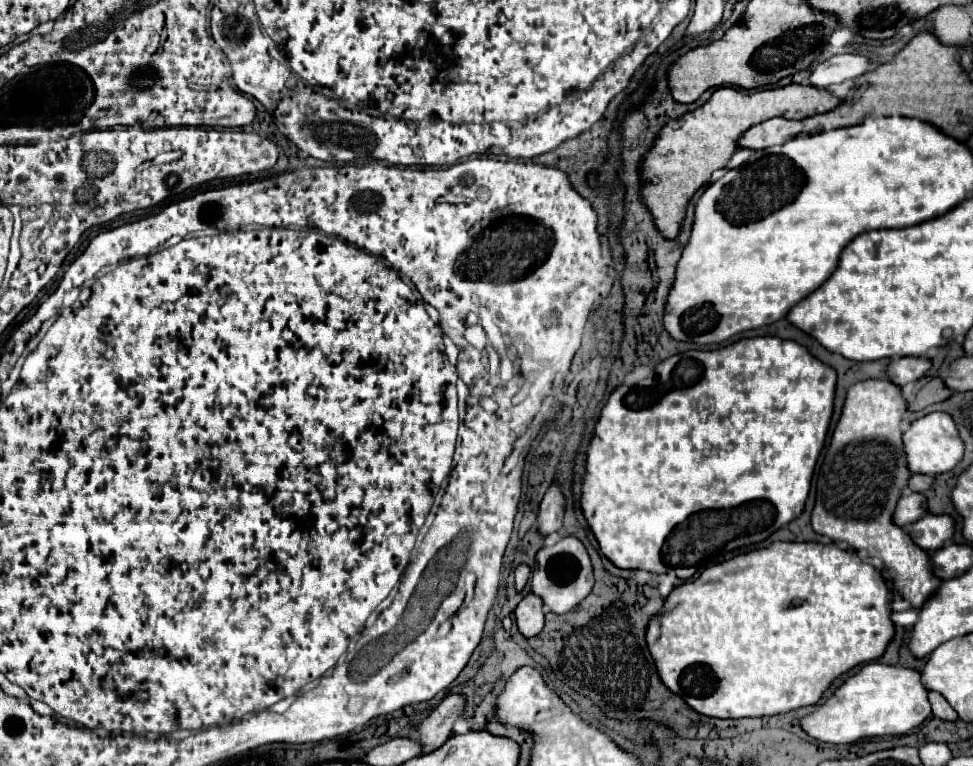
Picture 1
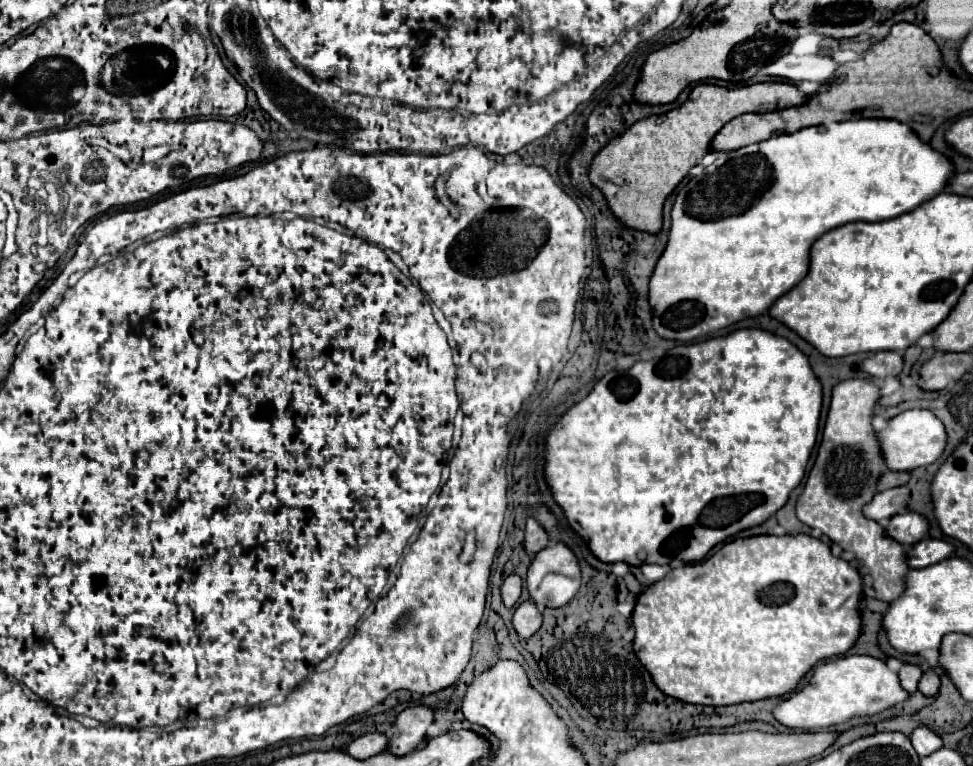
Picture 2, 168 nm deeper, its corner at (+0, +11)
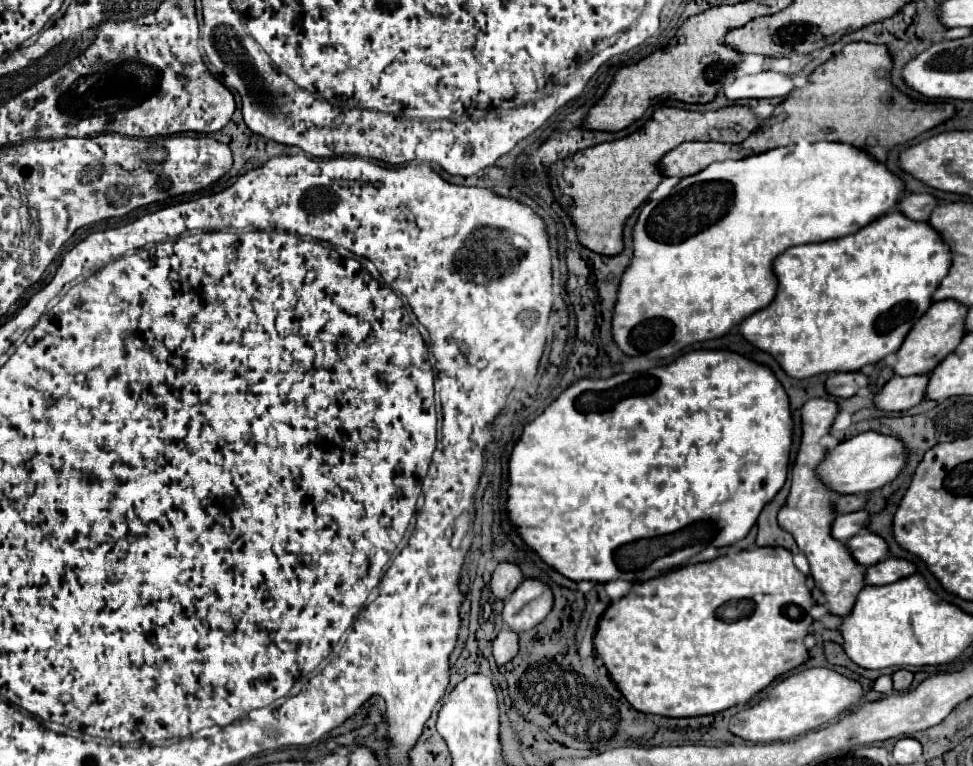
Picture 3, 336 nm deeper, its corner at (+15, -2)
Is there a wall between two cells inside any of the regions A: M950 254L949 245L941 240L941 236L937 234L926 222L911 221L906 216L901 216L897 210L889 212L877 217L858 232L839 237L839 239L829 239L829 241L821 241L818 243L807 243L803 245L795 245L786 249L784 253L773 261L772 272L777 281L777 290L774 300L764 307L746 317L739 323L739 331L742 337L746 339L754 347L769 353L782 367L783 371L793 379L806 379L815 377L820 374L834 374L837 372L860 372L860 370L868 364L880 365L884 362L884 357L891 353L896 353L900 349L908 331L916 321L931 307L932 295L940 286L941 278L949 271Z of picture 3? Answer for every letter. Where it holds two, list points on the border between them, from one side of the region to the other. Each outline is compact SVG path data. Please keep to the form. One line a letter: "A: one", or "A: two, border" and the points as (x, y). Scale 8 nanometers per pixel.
A: one

